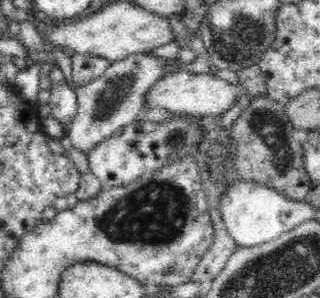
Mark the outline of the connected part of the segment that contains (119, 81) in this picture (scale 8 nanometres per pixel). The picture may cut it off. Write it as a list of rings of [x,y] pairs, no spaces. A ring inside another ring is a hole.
[[[54,47],[52,57],[60,66],[66,84],[71,85],[77,97],[77,113],[71,122],[72,127],[67,133],[71,145],[78,151],[87,154],[90,149],[101,141],[116,134],[118,129],[134,123],[144,112],[145,95],[147,91],[169,71],[164,58],[136,53],[125,59],[112,62],[106,71],[92,80],[88,85],[76,86],[72,80],[72,66],[64,50]]]

